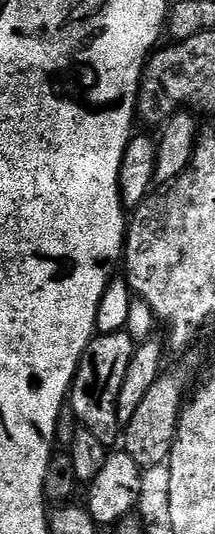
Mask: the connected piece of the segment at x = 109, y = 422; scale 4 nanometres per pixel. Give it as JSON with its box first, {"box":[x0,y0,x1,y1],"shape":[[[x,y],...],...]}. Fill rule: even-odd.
{"box":[70,331,137,447],"shape":[[[125,331],[101,333],[93,337],[78,363],[78,371],[72,380],[70,404],[77,422],[86,431],[90,431],[90,435],[102,439],[102,443],[109,447],[115,446],[115,441],[116,444],[118,441],[121,423],[116,414],[116,404],[136,346],[137,342]]]}

